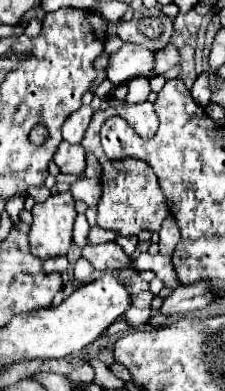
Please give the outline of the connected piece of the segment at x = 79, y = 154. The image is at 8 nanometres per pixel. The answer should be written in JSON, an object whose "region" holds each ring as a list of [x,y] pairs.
{"region":[[[61,142],[55,152],[55,164],[61,168],[63,174],[77,174],[81,176],[85,170],[85,150],[81,144]]]}

